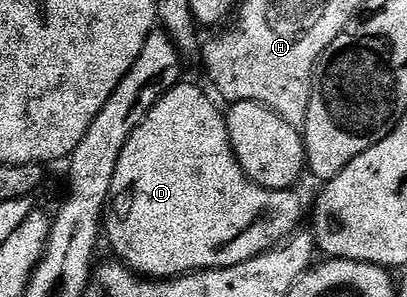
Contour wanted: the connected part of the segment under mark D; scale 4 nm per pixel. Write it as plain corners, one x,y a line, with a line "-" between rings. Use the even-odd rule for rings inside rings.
180,83
174,85
169,92
159,100
145,115
145,119
129,135
125,147
121,151
121,159
117,159
117,171
113,171
113,187
109,187
105,216
101,222
105,230
105,241
111,244
118,260
128,269
148,279
170,279
194,273
200,269
224,269
233,267
237,263
253,260
257,255
275,248
276,245
287,240
292,233
300,228
299,220
303,217
303,205
295,191
286,189
266,189
253,183
245,175
241,163
235,158
233,147
229,143
226,116
198,89
195,85

